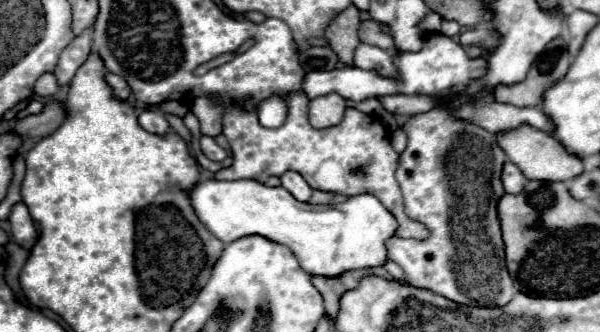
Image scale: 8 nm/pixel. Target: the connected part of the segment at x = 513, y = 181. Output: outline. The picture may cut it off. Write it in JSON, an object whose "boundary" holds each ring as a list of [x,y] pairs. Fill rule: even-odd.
{"boundary":[[[509,160],[505,162],[503,166],[503,186],[505,186],[505,192],[509,194],[515,194],[515,192],[523,192],[523,184],[527,184],[527,178],[523,176],[523,172],[519,172],[519,168],[515,168],[515,164],[511,164]]]}

